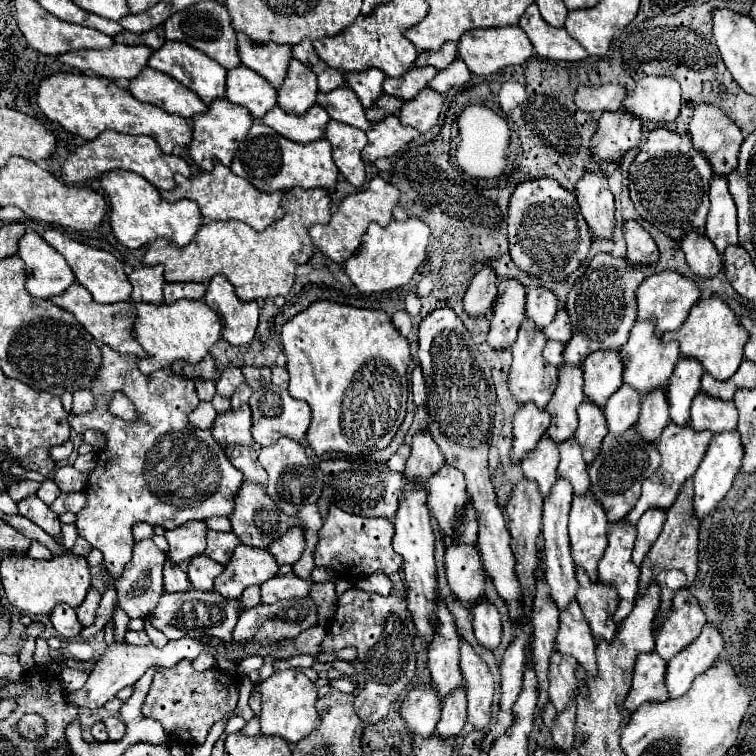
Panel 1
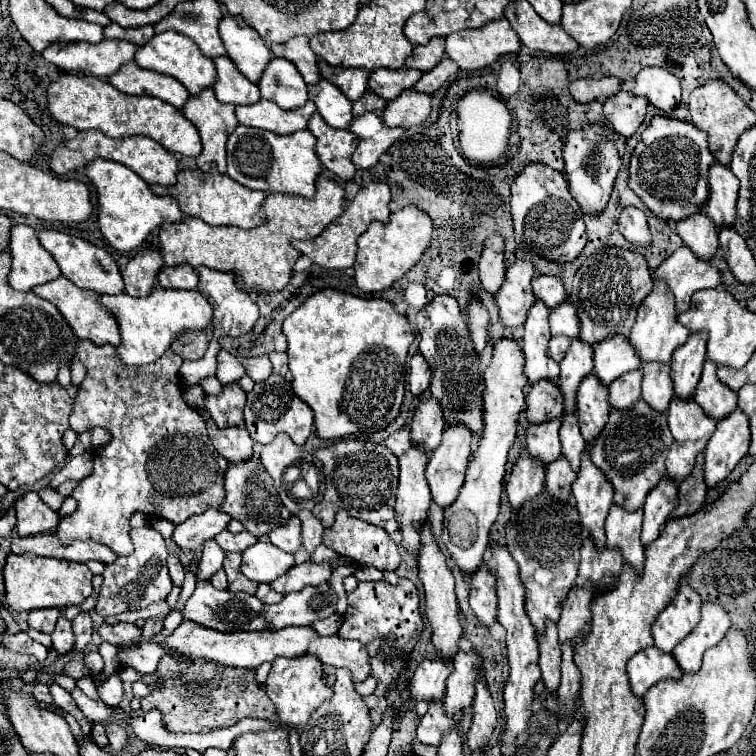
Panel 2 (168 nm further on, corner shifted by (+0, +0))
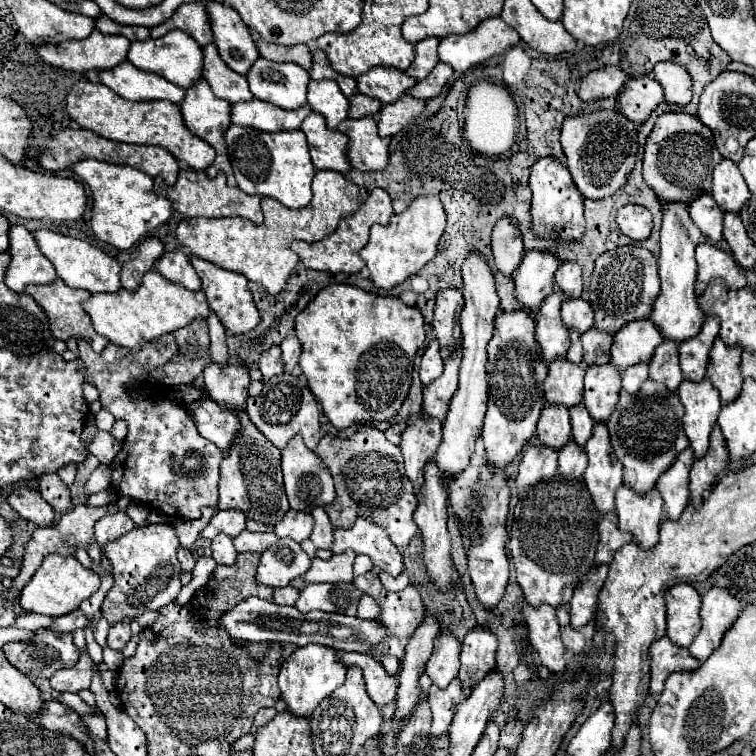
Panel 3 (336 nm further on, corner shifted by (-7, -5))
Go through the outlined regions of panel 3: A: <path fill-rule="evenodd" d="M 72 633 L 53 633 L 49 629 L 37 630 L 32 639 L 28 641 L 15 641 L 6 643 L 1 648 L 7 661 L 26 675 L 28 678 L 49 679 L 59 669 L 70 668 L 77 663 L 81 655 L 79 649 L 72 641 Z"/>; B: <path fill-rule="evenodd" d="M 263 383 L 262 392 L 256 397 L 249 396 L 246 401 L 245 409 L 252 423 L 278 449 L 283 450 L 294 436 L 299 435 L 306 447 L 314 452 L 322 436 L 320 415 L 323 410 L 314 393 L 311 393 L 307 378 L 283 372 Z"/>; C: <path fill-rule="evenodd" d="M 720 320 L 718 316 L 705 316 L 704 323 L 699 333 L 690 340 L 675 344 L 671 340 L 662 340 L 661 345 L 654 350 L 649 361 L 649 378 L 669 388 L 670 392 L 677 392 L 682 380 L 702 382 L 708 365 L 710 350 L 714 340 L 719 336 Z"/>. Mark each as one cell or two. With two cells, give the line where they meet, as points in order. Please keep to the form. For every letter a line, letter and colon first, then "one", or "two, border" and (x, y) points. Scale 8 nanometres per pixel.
A: one
B: one
C: two, border (678, 344), (678, 364), (684, 379)

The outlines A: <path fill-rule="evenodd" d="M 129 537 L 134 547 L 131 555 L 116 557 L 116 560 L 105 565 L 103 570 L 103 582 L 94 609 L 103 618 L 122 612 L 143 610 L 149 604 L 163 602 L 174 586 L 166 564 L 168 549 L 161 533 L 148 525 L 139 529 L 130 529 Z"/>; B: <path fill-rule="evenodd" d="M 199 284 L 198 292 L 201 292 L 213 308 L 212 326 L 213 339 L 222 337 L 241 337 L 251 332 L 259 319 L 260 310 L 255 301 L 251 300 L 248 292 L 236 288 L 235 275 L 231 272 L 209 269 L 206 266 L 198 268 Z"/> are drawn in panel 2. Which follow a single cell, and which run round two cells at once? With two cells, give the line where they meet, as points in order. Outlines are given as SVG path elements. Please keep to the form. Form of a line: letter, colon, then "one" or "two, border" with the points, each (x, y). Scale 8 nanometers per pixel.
A: one
B: one

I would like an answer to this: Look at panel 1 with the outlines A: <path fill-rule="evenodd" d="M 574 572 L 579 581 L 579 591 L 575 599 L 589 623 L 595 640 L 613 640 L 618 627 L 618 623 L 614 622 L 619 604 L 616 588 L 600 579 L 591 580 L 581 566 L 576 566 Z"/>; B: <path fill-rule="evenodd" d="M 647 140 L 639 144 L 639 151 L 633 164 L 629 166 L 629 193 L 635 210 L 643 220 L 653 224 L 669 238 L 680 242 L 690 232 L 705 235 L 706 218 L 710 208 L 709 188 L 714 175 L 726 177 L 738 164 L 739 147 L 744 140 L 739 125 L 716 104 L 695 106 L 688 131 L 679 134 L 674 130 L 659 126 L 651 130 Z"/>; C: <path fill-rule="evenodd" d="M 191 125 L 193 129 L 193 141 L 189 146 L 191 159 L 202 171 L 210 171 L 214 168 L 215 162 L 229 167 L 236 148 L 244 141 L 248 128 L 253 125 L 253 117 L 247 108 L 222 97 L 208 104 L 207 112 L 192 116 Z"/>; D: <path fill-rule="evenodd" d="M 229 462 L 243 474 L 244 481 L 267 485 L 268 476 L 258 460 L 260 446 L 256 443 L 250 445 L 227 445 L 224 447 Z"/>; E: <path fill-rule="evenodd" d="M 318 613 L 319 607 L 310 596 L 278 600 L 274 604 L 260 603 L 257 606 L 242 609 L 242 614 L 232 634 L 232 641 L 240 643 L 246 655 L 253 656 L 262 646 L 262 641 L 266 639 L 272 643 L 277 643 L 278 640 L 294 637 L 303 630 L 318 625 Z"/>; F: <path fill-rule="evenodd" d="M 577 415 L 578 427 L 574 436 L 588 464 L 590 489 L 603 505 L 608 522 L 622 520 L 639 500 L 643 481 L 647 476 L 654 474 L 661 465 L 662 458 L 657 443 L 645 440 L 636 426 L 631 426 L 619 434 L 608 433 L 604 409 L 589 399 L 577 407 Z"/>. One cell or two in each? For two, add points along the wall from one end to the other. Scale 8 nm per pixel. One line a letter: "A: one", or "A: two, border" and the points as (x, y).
A: one
B: two, border (687, 132), (693, 144), (708, 159), (711, 171), (714, 174)
C: one
D: one
E: one
F: two, border (607, 432), (602, 437), (598, 452), (590, 461), (590, 464)

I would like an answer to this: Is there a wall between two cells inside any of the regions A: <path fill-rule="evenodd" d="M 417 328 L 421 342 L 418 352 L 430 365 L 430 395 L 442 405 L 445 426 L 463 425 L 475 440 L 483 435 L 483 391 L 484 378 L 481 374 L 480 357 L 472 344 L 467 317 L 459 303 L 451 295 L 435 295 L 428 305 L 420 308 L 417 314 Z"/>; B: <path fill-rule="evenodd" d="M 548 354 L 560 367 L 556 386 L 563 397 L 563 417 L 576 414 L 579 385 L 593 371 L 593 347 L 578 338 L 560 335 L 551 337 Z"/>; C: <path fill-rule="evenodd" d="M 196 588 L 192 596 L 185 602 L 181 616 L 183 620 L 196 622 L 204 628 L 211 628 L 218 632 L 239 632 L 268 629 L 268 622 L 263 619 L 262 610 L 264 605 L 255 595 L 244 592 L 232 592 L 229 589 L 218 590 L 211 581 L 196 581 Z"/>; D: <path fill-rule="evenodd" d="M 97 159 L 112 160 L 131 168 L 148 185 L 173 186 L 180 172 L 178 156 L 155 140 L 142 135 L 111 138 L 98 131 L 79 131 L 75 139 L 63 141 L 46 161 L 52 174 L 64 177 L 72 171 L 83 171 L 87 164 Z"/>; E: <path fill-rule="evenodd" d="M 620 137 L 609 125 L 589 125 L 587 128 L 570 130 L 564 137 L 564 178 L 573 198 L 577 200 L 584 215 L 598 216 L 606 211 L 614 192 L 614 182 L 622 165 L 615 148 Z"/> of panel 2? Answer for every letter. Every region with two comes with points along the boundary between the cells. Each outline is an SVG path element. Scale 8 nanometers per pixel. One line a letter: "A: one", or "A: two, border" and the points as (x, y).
A: one
B: two, border (572, 339), (566, 353), (557, 362)
C: one
D: one
E: one

